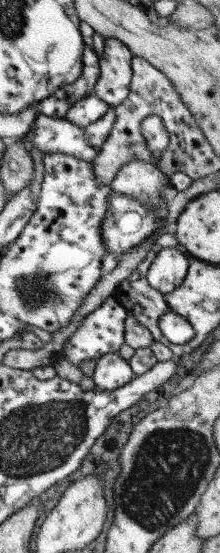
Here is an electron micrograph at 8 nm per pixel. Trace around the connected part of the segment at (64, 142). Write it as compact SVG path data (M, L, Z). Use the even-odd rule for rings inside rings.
M37 114L32 124L33 135L26 141L25 135L20 138L22 148L26 146L39 150L41 154L62 153L70 157L91 162L98 152L92 149L83 135L83 127L68 122L66 118L50 118Z

